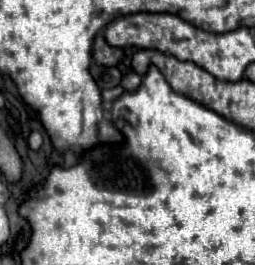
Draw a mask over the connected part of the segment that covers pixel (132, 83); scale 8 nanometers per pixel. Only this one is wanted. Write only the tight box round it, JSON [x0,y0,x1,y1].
[120,72,142,92]

